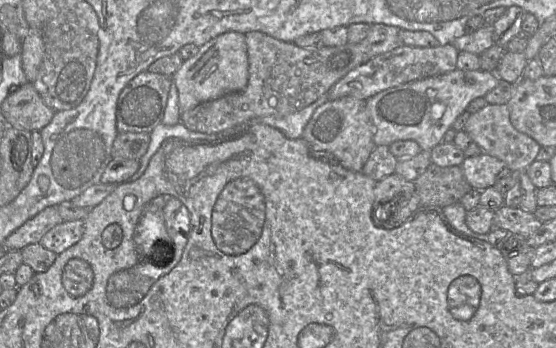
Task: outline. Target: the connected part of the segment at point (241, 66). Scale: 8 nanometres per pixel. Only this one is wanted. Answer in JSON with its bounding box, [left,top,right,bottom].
[172,31,249,114]

